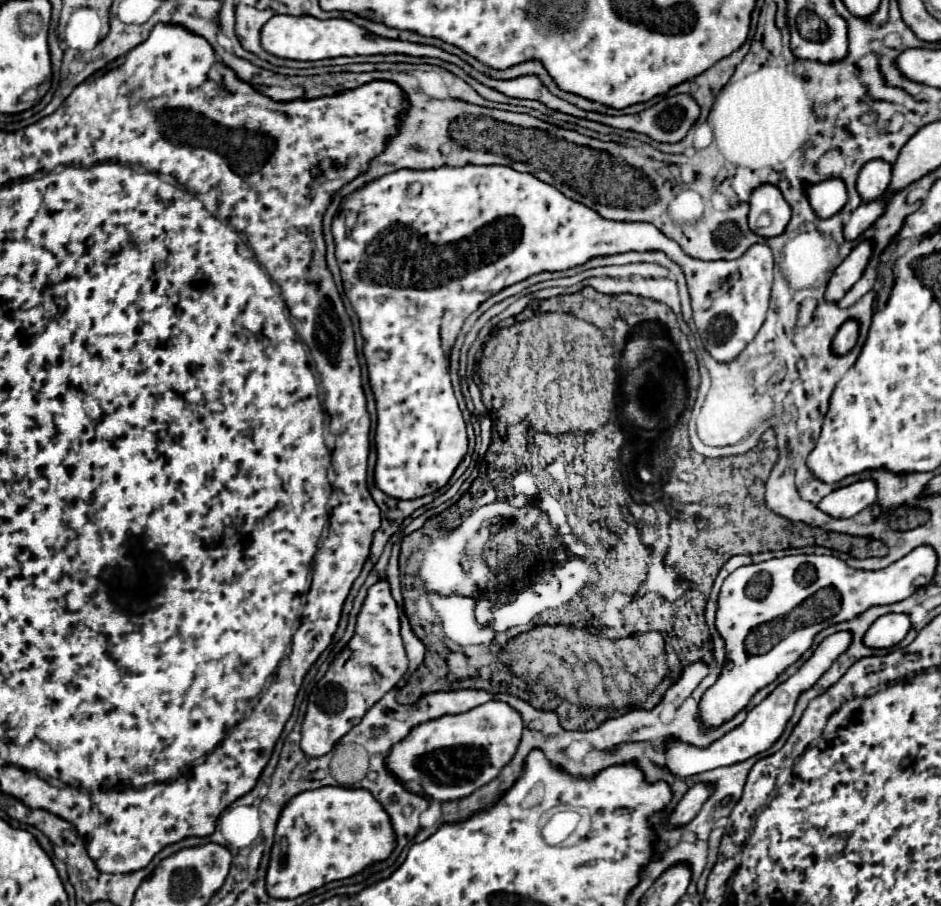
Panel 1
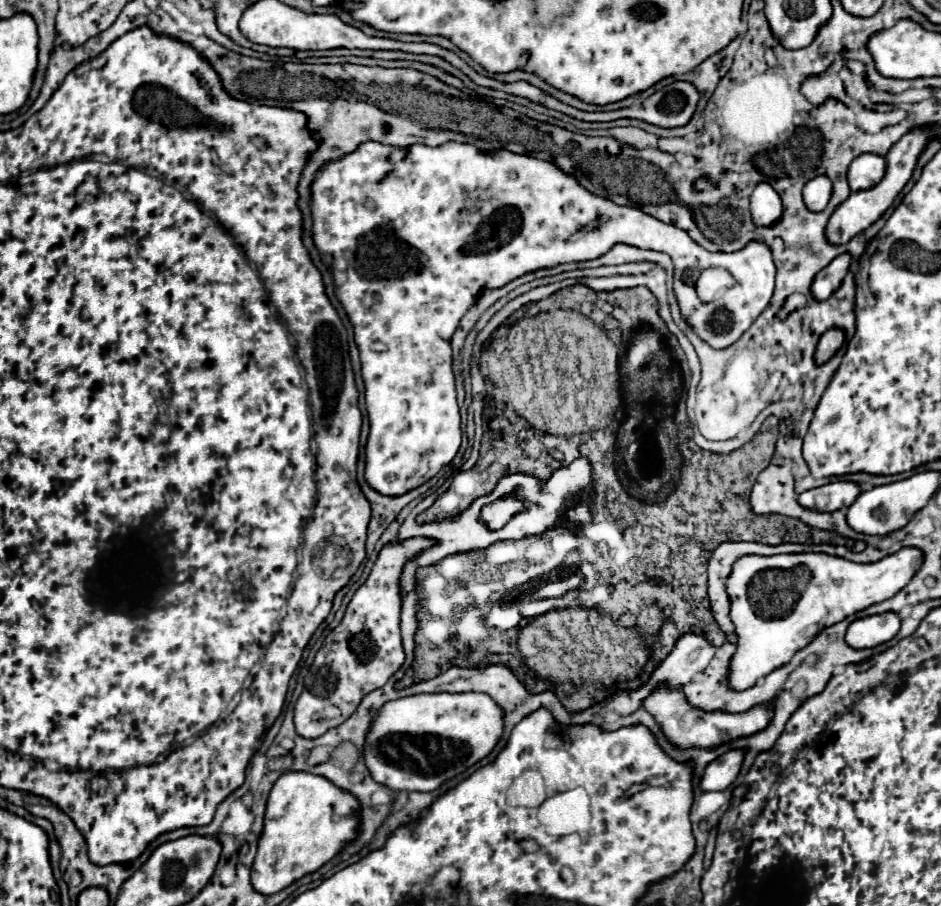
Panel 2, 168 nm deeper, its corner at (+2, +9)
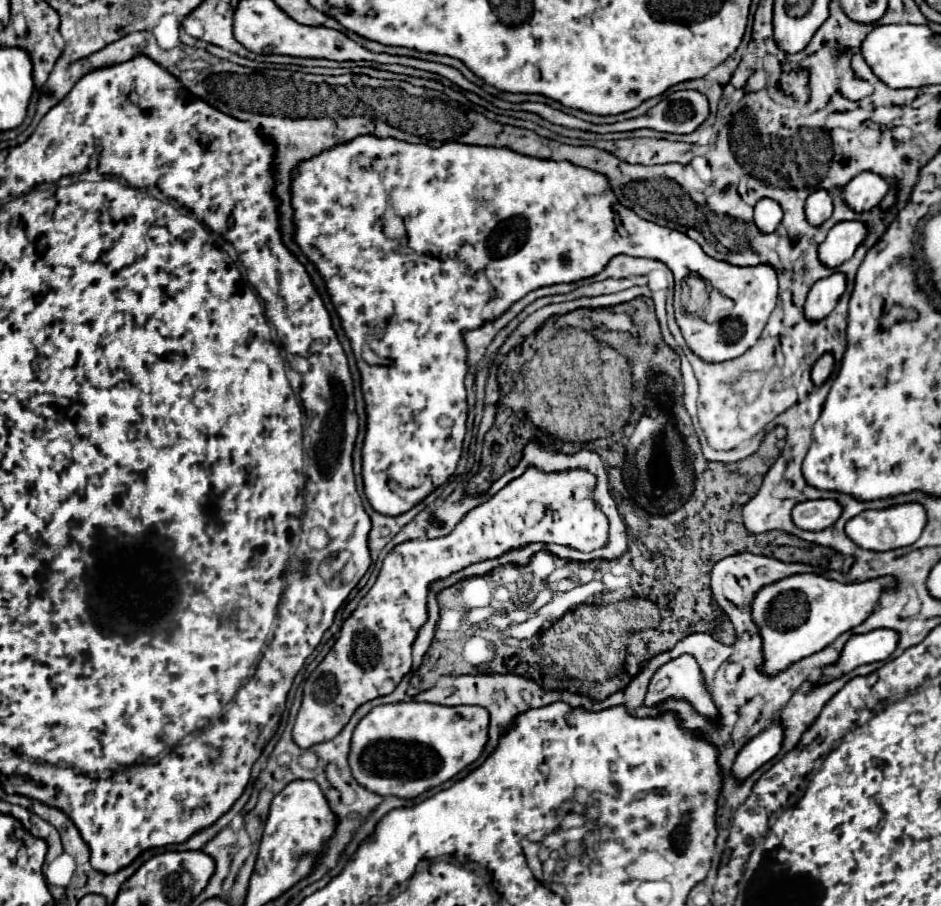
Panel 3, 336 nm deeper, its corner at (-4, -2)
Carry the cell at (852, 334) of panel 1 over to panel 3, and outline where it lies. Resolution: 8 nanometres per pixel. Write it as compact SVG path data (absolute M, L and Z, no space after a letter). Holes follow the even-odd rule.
M830 354L822 356L822 358L814 364L814 368L812 368L812 382L814 382L814 386L820 386L822 382L826 382L826 378L828 378L830 372L832 372L832 368L834 368L834 358L832 358Z

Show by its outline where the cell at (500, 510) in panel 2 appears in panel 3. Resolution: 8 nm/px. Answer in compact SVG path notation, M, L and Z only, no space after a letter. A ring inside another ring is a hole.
M530 466L520 478L508 482L490 500L472 508L448 536L432 538L432 540L406 540L394 546L384 558L384 564L380 568L374 586L358 602L350 618L344 620L340 638L304 682L304 698L292 728L292 740L300 748L310 748L314 744L332 740L344 728L346 720L350 720L350 716L358 706L378 696L386 696L398 686L398 682L412 668L412 644L418 636L418 630L428 620L426 600L432 582L444 580L450 574L470 564L482 560L494 560L510 550L518 550L534 542L562 544L562 546L576 548L580 552L592 552L604 548L608 542L608 518L594 502L594 488L596 488L596 476L590 474L588 470L574 468L564 472L542 472Z

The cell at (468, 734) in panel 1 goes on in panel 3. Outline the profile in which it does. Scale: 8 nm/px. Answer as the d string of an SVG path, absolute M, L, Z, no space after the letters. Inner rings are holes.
M422 702L382 704L372 708L354 728L348 764L354 780L366 790L380 796L416 798L424 790L444 784L446 780L454 778L460 770L464 770L468 764L472 764L482 754L486 740L488 740L488 710L482 706L446 708Z

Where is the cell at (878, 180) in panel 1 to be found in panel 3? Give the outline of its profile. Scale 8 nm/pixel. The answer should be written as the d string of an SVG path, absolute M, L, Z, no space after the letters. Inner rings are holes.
M862 172L844 186L844 198L854 212L868 212L882 202L888 190L890 186L878 174Z

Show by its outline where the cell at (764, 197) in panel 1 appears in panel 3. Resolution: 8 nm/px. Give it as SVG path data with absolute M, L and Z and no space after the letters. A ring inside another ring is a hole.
M762 198L754 206L754 222L762 232L774 232L774 228L780 224L780 220L782 220L782 208L778 202L774 202L770 198Z

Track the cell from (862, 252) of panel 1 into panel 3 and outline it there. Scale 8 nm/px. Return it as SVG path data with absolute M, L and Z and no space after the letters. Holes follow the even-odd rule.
M834 272L832 276L818 280L818 284L814 284L812 290L808 292L804 304L806 320L820 322L822 318L826 318L834 310L838 298L844 294L844 288L846 288L846 276L842 276L840 272Z

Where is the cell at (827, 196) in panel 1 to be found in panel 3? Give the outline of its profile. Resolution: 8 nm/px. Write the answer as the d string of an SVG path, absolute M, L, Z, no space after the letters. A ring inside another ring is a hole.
M816 190L816 192L812 192L812 194L806 198L804 214L806 214L806 220L808 220L812 226L820 226L822 222L826 222L826 220L832 216L832 200L830 200L828 192L826 192L826 190Z

